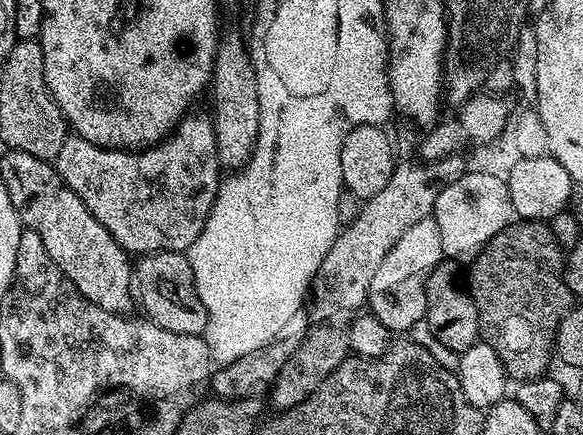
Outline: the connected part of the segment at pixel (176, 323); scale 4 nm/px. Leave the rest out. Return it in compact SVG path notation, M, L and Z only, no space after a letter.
M156 252L141 256L134 264L131 277L133 298L149 320L174 335L201 336L208 326L206 307L198 299L194 271L184 253Z

